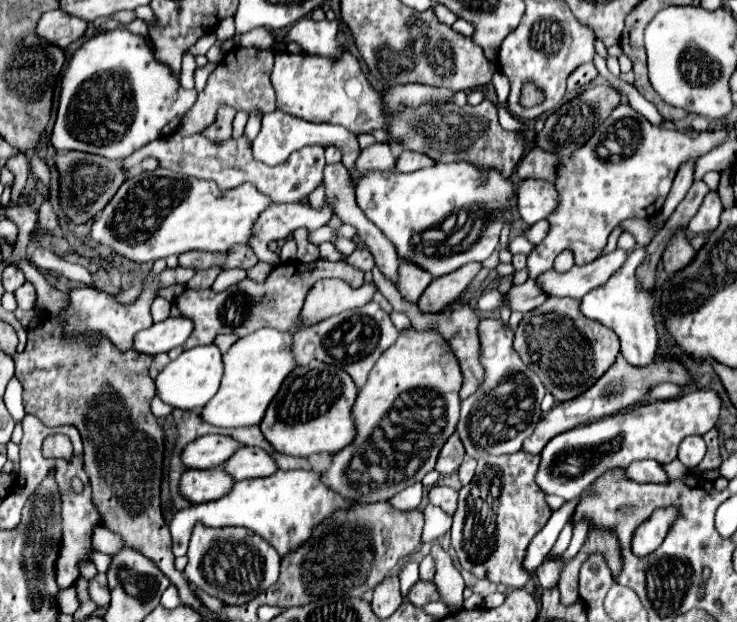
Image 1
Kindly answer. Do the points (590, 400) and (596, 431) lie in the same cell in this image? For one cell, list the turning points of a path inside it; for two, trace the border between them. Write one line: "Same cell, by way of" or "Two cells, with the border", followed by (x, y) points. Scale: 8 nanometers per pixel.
Two cells, with the border (539, 455), (544, 446), (554, 436), (576, 428), (576, 426), (601, 420), (606, 416), (611, 416), (625, 410)

